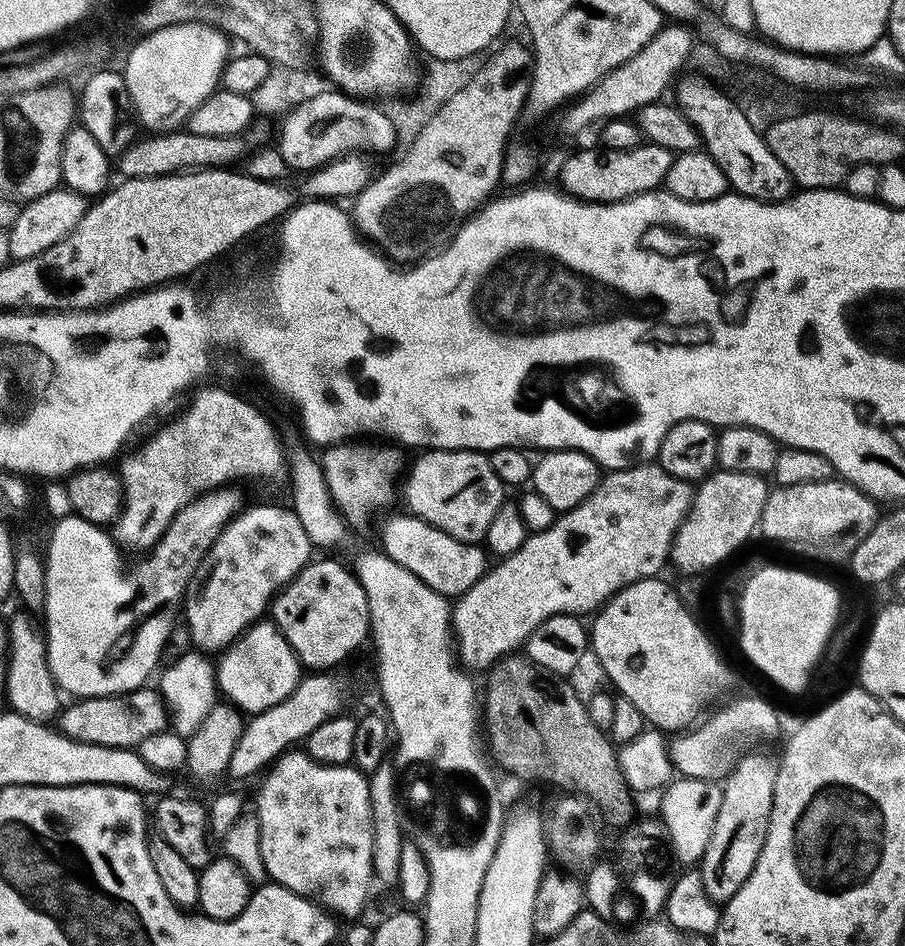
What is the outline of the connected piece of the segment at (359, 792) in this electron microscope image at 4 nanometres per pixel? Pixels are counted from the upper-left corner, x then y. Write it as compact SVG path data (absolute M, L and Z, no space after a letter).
M289 750L283 756L279 756L275 762L263 773L264 781L256 792L256 809L254 815L260 824L260 849L262 850L262 862L267 879L273 884L280 884L283 888L294 890L294 894L304 896L318 905L323 905L333 914L345 912L348 916L356 916L364 908L368 900L368 891L374 885L372 874L372 811L370 810L370 786L369 777L359 772L351 763L346 764L320 764L314 758L310 758L307 751Z

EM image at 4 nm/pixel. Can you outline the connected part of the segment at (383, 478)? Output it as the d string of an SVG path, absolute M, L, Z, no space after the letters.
M345 442L325 447L324 456L319 457L320 468L324 471L326 486L329 495L332 496L332 502L348 522L364 520L371 512L386 507L392 500L392 491L395 488L397 491L397 480L401 475L401 449L399 447L389 446L384 442L360 443Z

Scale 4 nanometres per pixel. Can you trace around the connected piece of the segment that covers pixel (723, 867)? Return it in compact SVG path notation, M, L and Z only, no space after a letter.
M768 750L747 752L732 768L732 773L723 781L722 806L718 806L718 818L714 818L714 830L710 830L710 842L706 842L706 850L698 861L698 871L702 878L702 886L706 886L706 894L718 905L725 905L738 890L742 890L742 882L750 878L754 866L758 862L758 854L762 854L762 846L766 842L766 834L770 826L770 814L774 802L774 782L776 781L777 757L771 756Z

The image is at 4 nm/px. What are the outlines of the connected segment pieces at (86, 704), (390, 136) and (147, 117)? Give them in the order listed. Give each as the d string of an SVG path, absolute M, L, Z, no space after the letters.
M145 686L120 696L89 696L77 699L65 707L58 717L58 728L65 736L94 746L136 748L150 734L158 734L169 727L170 717L164 697L155 687Z
M327 90L310 101L302 102L291 109L292 112L280 124L278 147L289 169L303 174L320 168L340 156L353 154L373 154L388 152L398 137L394 125L386 117L381 107L374 106L364 98L349 96L347 92Z
M203 23L168 25L137 40L127 49L128 61L122 67L122 75L135 122L145 133L159 134L183 129L188 123L188 115L198 110L204 99L217 91L221 85L224 66L230 59L228 40L217 28L219 27Z

